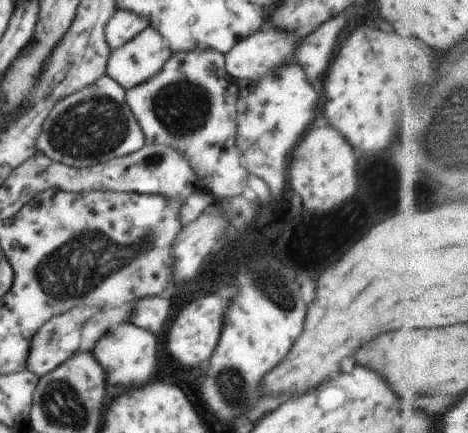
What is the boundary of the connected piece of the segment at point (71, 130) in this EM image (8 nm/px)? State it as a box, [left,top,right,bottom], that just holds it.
[37,74,146,169]

